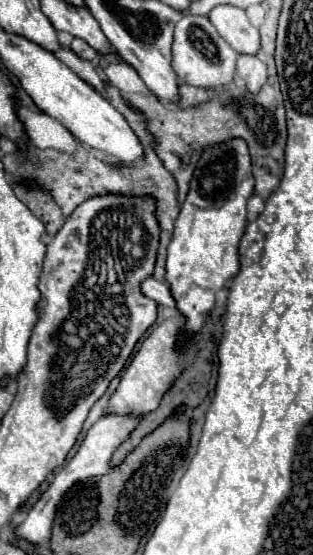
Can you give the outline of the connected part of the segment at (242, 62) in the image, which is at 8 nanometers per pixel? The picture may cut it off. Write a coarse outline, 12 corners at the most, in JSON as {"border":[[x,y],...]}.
{"border":[[257,55],[237,59],[237,75],[249,93],[267,81],[265,63]]}

